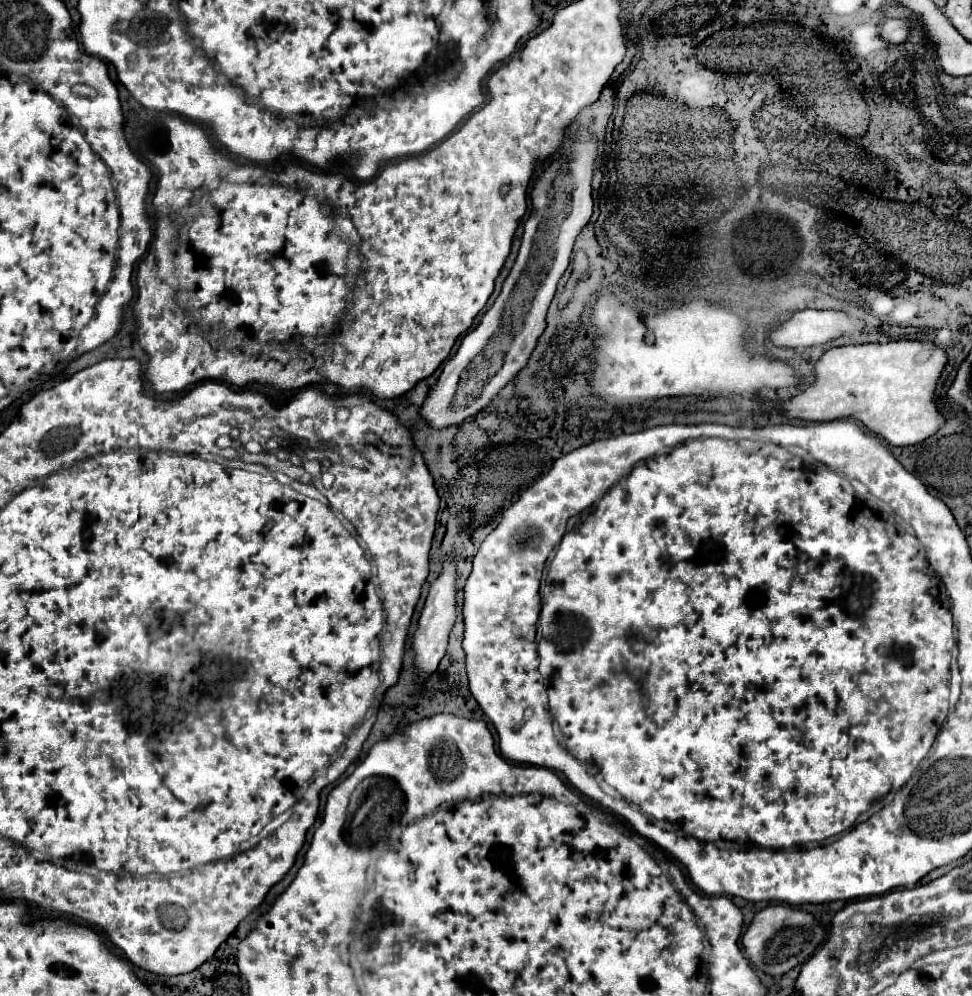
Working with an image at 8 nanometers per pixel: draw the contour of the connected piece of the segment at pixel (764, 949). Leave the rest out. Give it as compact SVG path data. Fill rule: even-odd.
M770 905L754 915L752 923L742 935L742 947L752 967L760 967L762 973L776 977L804 963L806 957L810 957L814 949L822 943L824 937L824 927L818 925L810 913L802 909L792 909L788 905Z

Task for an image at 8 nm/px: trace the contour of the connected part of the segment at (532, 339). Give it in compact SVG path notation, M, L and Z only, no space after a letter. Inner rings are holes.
M576 139L572 153L568 157L562 157L558 161L552 161L552 165L538 177L534 189L532 189L532 213L528 221L524 223L524 235L522 235L522 245L516 257L516 263L506 277L500 295L496 297L494 305L482 315L480 323L462 339L460 349L456 355L444 365L436 385L430 389L428 399L420 407L420 417L432 427L432 429L448 429L452 425L460 425L462 421L474 417L480 413L516 375L522 371L536 347L538 337L546 329L546 311L548 305L556 293L558 281L562 273L568 267L570 253L574 239L578 237L580 229L588 223L592 215L592 163L594 163L594 139ZM468 367L468 387L462 385L462 373Z

